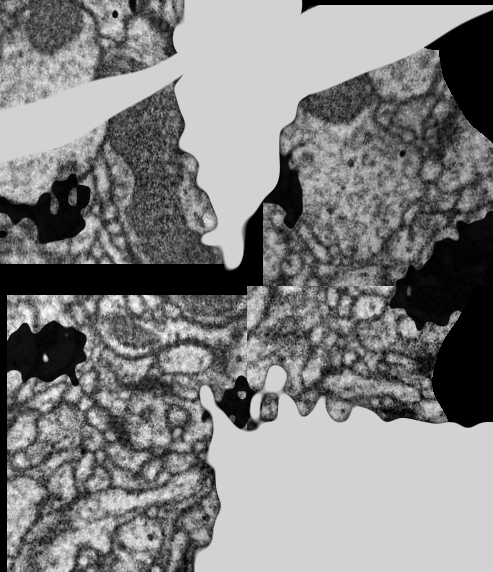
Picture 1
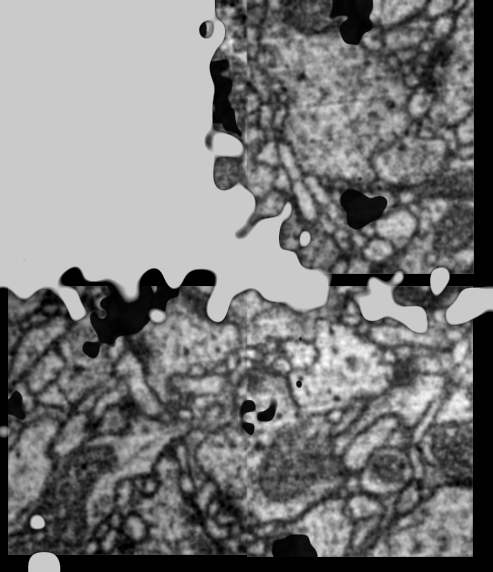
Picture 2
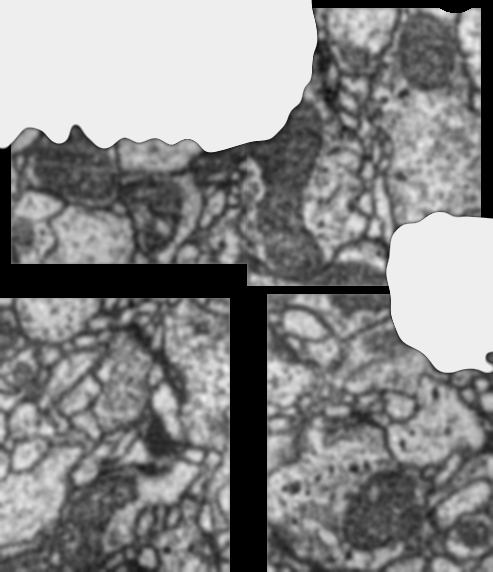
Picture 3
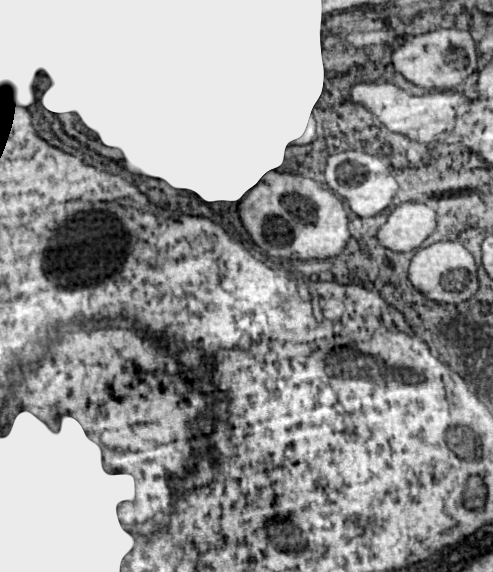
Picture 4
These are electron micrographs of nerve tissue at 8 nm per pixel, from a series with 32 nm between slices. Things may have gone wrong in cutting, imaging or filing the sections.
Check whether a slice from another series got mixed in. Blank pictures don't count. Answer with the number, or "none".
4

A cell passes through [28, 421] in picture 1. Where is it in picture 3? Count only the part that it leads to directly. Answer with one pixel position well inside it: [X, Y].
[82, 395]

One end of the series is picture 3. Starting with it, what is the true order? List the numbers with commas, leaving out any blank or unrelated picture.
3, 2, 1

